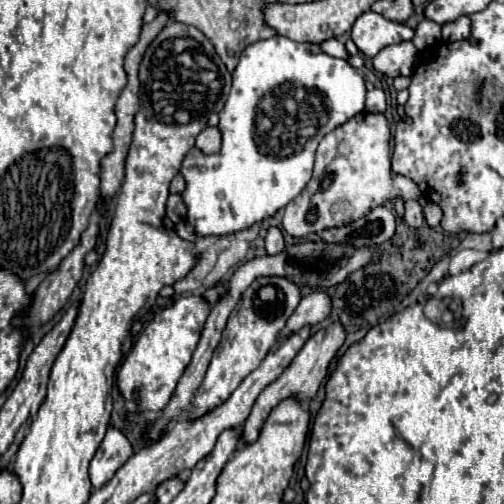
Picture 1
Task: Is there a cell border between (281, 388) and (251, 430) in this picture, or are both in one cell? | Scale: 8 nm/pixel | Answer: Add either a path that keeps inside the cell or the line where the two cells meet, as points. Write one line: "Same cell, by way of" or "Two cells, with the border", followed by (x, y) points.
Same cell, by way of (263, 407)

